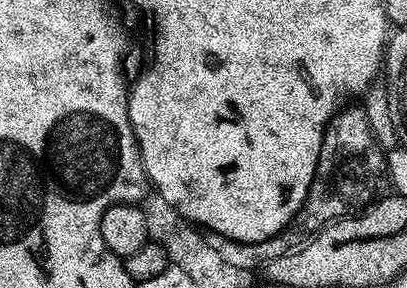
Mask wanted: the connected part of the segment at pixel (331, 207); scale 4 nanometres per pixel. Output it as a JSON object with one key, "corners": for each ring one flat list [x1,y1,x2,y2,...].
{"corners":[[364,108,344,109,334,116,326,128,317,160,317,175,296,219,274,237,262,241,236,241,218,233,206,232,204,238,207,247,217,252,226,263,231,263,231,267,242,271,260,270,271,259,279,259,279,255,287,255,304,245,332,221,356,214,373,204,382,192,381,184,384,186,387,181,385,153,378,148]]}

